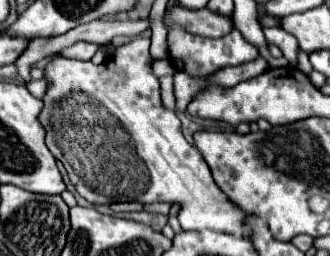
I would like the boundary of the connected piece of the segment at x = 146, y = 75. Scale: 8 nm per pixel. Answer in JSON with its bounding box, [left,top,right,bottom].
[39,36,253,238]

